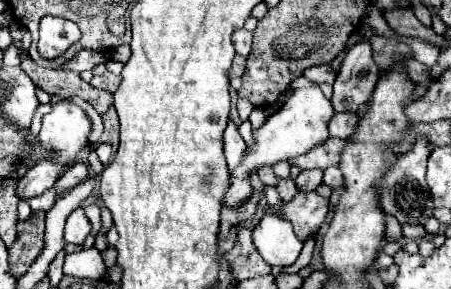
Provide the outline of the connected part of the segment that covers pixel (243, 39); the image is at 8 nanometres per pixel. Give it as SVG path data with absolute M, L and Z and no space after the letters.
M245 28L241 30L235 30L233 32L233 46L235 46L235 52L241 54L241 56L247 56L251 52L251 40L253 40L253 34Z

